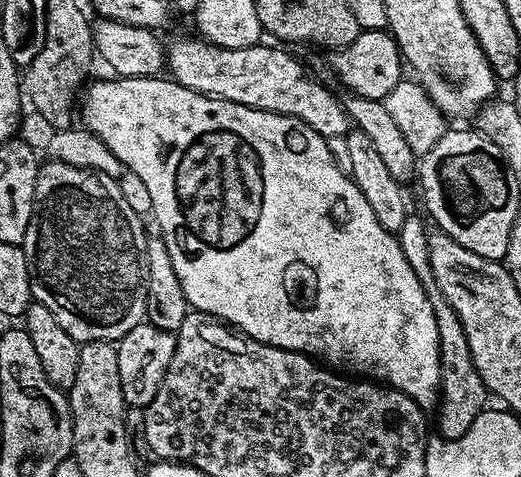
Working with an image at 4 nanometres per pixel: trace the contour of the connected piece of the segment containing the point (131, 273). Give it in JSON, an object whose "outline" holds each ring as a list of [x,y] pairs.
{"outline":[[[46,161],[39,166],[32,221],[28,225],[28,233],[22,239],[20,246],[28,261],[30,284],[34,294],[33,302],[44,305],[44,309],[49,309],[52,312],[52,317],[56,317],[56,321],[60,321],[60,325],[64,325],[68,337],[72,337],[78,344],[91,343],[92,341],[117,341],[124,338],[137,323],[146,319],[146,241],[148,232],[142,223],[144,223],[143,216],[138,215],[124,201],[117,179],[108,177],[99,171],[80,169],[76,165],[57,161]]]}

